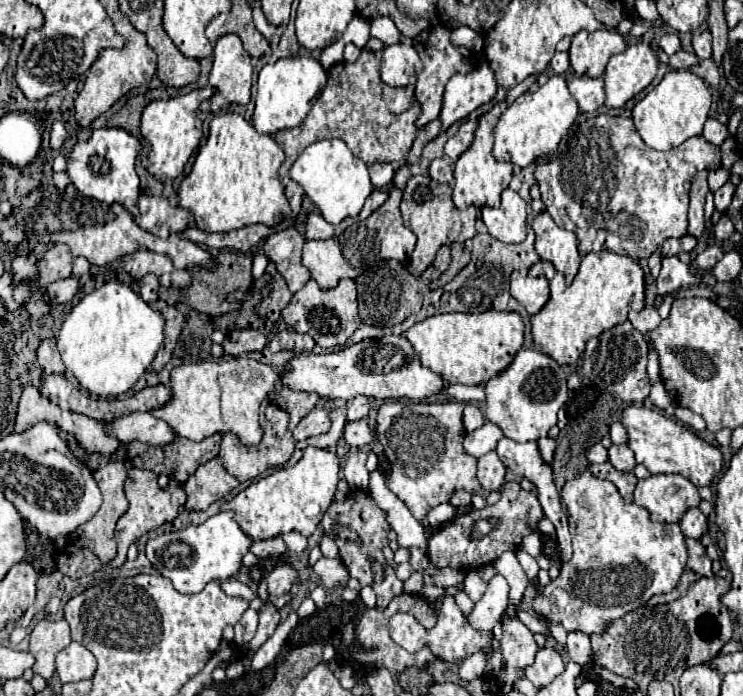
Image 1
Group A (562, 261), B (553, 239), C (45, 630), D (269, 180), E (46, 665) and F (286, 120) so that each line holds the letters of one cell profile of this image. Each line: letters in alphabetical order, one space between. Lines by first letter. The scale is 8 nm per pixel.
A B
C E
D
F

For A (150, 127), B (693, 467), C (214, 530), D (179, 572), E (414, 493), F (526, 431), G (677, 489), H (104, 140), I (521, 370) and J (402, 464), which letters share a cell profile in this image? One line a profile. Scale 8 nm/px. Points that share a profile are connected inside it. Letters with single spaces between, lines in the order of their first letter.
A
B
C D
E J
F I
G
H

